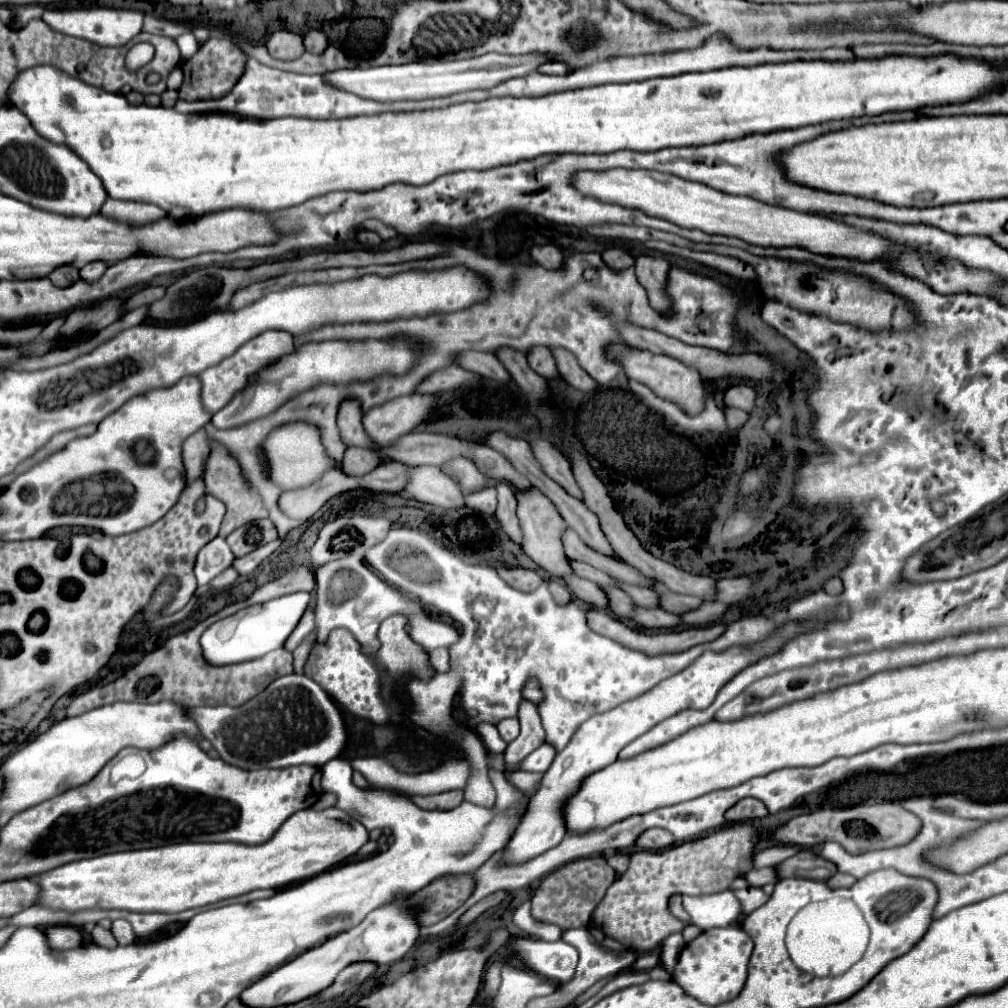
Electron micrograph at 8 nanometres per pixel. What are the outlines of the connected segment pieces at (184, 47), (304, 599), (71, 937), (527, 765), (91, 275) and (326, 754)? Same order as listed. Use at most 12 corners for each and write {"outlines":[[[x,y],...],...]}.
{"outlines":[[[192,33],[176,39],[184,61],[200,47]],[[310,593],[216,621],[200,637],[214,667],[282,647]],[[70,925],[48,927],[52,949],[72,949],[82,943]],[[544,743],[518,763],[520,771],[546,771],[554,747]],[[104,261],[88,263],[80,269],[80,277],[96,281],[104,271]],[[312,679],[262,707],[192,707],[242,769],[338,757],[346,729]]]}

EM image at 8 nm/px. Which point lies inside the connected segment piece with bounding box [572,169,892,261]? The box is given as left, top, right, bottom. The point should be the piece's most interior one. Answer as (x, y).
(688, 204)

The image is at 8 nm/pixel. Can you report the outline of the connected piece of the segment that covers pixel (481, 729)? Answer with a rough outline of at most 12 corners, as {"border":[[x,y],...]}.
{"border":[[480,723],[476,733],[494,753],[506,749],[498,729]]}

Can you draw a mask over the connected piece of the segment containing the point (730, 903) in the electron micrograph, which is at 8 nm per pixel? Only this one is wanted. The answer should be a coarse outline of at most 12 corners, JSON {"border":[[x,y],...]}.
{"border":[[732,891],[682,899],[702,931],[728,927],[742,915]]}

